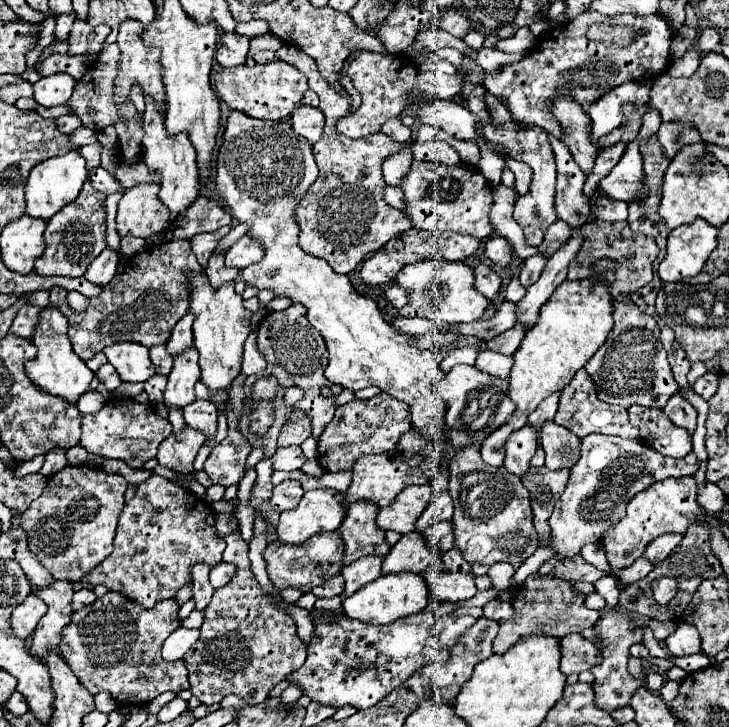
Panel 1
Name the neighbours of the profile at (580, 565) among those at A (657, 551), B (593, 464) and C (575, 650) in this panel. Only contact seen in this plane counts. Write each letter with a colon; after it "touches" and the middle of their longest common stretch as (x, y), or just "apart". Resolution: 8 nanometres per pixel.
A: apart
B: touches (567, 556)
C: apart

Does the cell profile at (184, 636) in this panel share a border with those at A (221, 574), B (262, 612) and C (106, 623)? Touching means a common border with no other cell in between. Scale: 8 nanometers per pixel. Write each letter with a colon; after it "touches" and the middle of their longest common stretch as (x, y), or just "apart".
A: apart
B: touches (193, 645)
C: touches (162, 646)

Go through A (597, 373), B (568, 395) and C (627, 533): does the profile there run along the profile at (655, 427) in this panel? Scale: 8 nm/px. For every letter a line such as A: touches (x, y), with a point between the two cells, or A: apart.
A: touches (645, 406)
B: touches (634, 425)
C: apart

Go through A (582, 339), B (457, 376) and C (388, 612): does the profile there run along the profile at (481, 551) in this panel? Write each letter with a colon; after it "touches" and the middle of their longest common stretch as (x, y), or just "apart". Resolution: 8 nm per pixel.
A: touches (487, 463)
B: touches (466, 446)
C: apart

